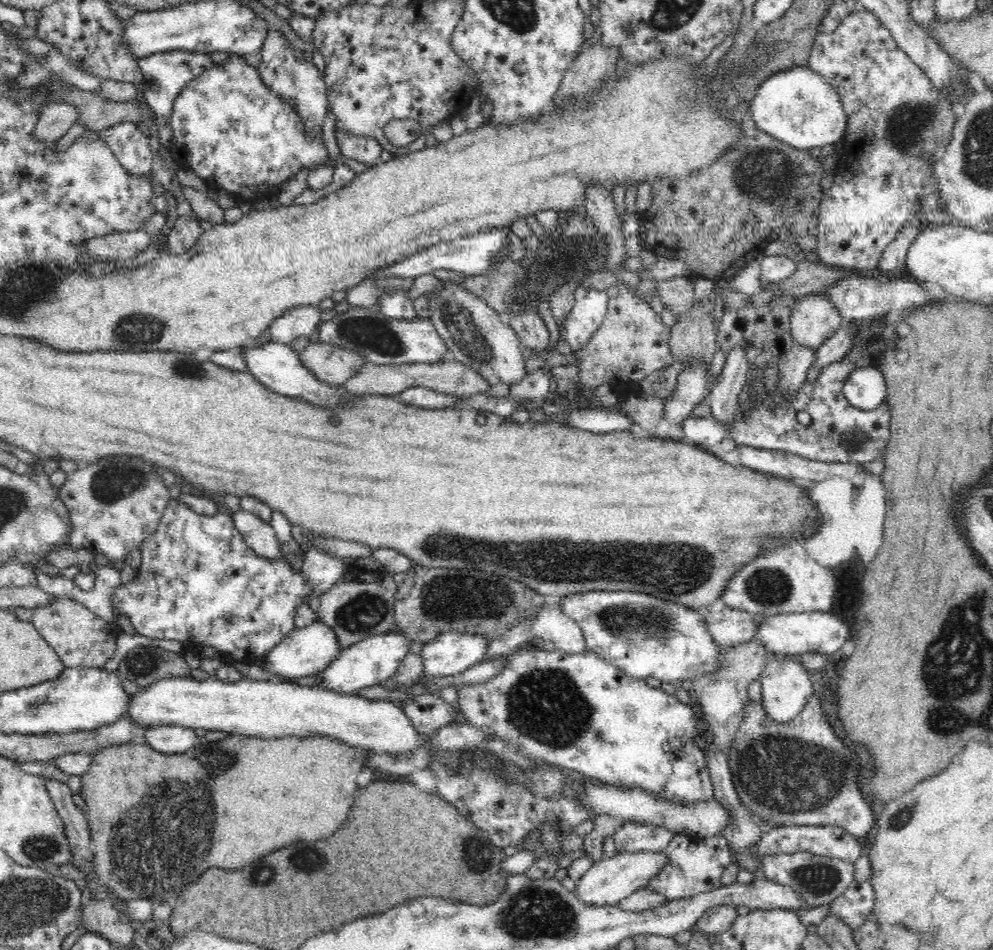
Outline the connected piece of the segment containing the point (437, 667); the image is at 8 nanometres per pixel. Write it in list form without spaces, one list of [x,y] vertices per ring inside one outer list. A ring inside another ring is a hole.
[[[442,634],[426,643],[420,650],[424,661],[425,677],[455,676],[464,673],[486,658],[490,641],[482,636],[468,634]]]

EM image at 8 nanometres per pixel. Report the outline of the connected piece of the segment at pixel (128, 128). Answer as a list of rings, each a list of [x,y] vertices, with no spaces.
[[[136,123],[114,124],[102,133],[105,143],[126,173],[134,174],[134,177],[148,177],[151,174],[154,155],[148,137],[136,127]]]

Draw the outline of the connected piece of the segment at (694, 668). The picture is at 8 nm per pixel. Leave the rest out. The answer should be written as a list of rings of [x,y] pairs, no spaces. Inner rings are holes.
[[[625,590],[578,592],[562,597],[560,605],[563,613],[580,625],[587,650],[596,653],[599,658],[633,678],[645,680],[652,677],[660,682],[679,685],[682,681],[693,681],[697,677],[719,670],[722,647],[713,640],[698,610],[646,593]]]

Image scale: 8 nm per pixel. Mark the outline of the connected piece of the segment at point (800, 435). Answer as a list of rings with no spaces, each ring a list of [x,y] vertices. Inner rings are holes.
[[[838,360],[821,370],[814,383],[804,382],[802,388],[794,394],[790,402],[782,402],[782,406],[759,406],[756,398],[752,398],[750,409],[742,413],[736,408],[734,422],[718,422],[713,416],[686,418],[682,422],[680,441],[699,446],[707,450],[724,439],[732,439],[735,444],[751,446],[764,450],[783,450],[810,460],[828,463],[865,463],[877,458],[884,458],[890,437],[890,407],[887,402],[874,410],[854,408],[844,396],[843,386],[855,365],[851,361]],[[798,412],[808,412],[811,422],[803,426],[798,421]]]

